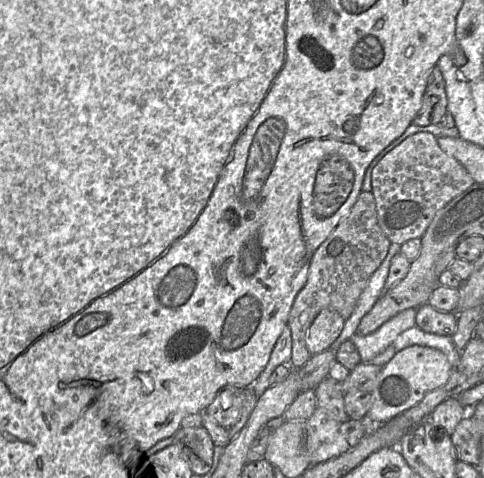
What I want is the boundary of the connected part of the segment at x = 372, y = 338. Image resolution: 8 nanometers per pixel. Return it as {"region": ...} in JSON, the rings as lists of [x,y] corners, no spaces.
{"region":[[[409,308],[400,312],[369,335],[363,336],[355,332],[351,341],[358,349],[361,362],[370,363],[390,345],[393,345],[401,333],[415,326],[417,310]]]}

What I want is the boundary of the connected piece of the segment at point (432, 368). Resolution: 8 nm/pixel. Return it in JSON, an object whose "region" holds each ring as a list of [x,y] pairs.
{"region":[[[412,345],[399,352],[382,367],[372,392],[372,406],[366,420],[370,425],[385,423],[420,403],[426,394],[445,385],[453,367],[441,351]]]}

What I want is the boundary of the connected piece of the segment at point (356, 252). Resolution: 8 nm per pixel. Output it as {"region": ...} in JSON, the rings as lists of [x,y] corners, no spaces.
{"region":[[[362,191],[349,214],[314,253],[307,282],[292,305],[288,326],[292,334],[290,365],[293,368],[302,368],[311,358],[306,345],[306,337],[317,315],[323,309],[329,308],[337,311],[345,321],[349,319],[369,278],[385,259],[390,245],[391,242],[378,223],[372,192]]]}

